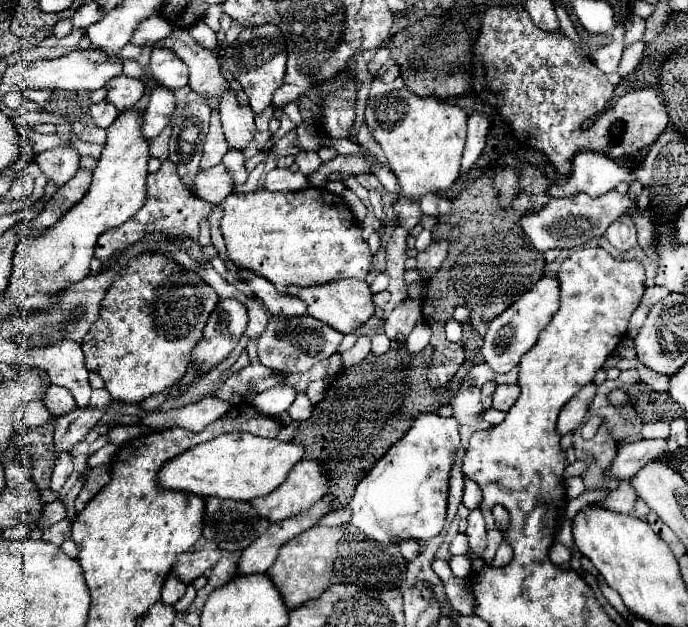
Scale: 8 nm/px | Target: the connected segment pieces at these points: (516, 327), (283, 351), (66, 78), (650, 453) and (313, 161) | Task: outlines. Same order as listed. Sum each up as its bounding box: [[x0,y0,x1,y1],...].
[[482,274,560,372],[258,316,344,374],[26,50,122,90],[604,439,668,480],[296,151,322,176]]

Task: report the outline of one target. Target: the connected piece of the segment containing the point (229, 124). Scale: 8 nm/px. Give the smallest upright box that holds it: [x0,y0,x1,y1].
[218,92,254,150]

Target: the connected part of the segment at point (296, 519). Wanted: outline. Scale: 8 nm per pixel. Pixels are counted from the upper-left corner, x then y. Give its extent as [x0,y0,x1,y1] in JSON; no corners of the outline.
[236,496,330,576]

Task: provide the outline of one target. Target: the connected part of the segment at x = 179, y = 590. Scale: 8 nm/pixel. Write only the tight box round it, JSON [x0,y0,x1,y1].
[162,574,188,606]

